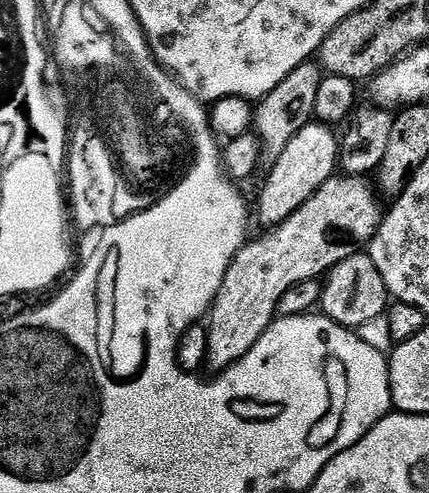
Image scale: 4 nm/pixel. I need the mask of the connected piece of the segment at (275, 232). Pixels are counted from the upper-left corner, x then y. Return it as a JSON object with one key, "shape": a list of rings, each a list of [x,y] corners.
{"shape":[[[335,174],[327,182],[323,182],[323,186],[317,188],[315,194],[311,194],[311,198],[307,198],[307,202],[303,202],[303,206],[299,206],[299,210],[295,210],[295,214],[291,214],[291,218],[287,218],[281,224],[276,224],[274,228],[262,231],[261,237],[258,240],[250,239],[244,244],[238,252],[233,253],[233,261],[231,266],[227,266],[227,274],[223,274],[223,282],[219,286],[217,296],[213,300],[213,306],[207,313],[207,327],[205,328],[205,334],[207,336],[207,350],[205,354],[205,363],[209,368],[213,367],[214,373],[220,373],[225,371],[226,368],[232,366],[233,363],[239,362],[241,358],[255,344],[258,342],[260,336],[269,328],[269,325],[275,319],[275,313],[277,310],[277,303],[279,298],[283,298],[283,294],[287,294],[287,290],[291,290],[291,286],[296,284],[304,284],[306,280],[317,280],[324,277],[332,268],[339,262],[343,262],[343,258],[352,256],[354,252],[358,251],[366,242],[372,240],[373,235],[377,232],[377,228],[381,225],[383,219],[383,208],[377,205],[378,197],[375,195],[375,188],[372,183],[369,184],[366,181],[366,177],[362,176],[347,176],[344,174]]]}

